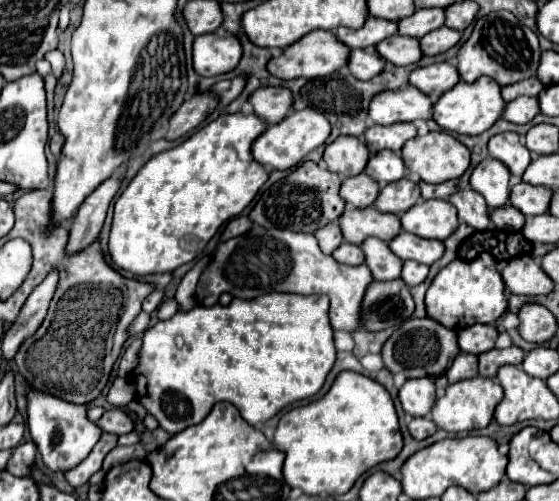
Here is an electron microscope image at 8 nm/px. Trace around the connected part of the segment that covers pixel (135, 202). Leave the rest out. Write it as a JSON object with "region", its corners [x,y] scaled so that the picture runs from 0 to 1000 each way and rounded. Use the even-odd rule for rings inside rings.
{"region":[[[401,228],[369,248],[318,291],[268,315],[229,375],[204,407],[204,439],[197,459],[197,511],[218,535],[243,551],[275,543],[308,543],[318,531],[347,519],[411,435],[426,431],[479,359],[479,343],[451,311],[454,279],[476,259],[476,244],[458,228]]]}

